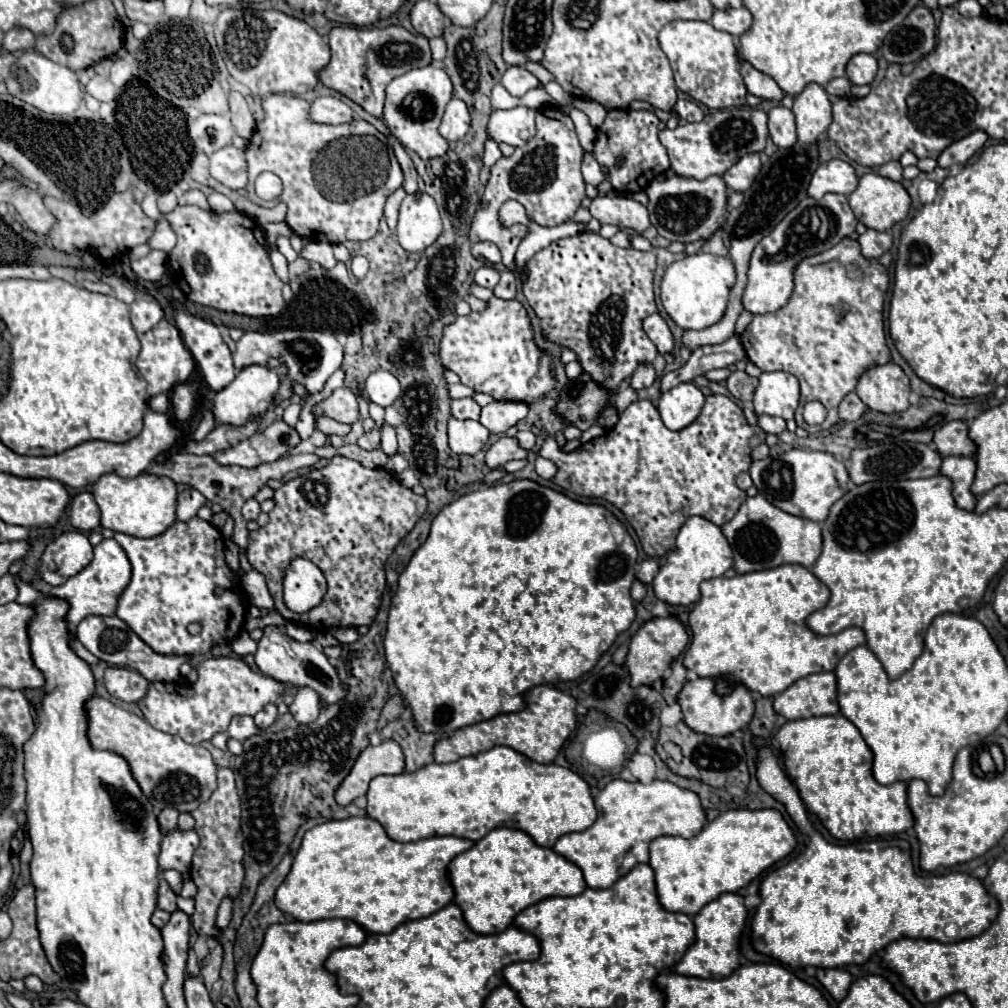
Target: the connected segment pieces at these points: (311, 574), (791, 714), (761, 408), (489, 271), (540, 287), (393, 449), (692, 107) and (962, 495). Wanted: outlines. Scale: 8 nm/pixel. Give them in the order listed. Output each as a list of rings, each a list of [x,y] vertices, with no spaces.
[[[294,559],[284,577],[284,601],[288,609],[306,613],[316,607],[326,593],[322,571],[308,559]]]
[[[814,673],[796,681],[774,697],[774,711],[786,719],[836,715],[838,701],[834,673]]]
[[[762,373],[754,393],[754,413],[792,419],[800,401],[798,379],[790,373]]]
[[[480,267],[474,275],[474,281],[480,285],[480,287],[488,287],[488,289],[494,289],[496,283],[500,279],[500,273],[492,267]]]
[[[578,233],[576,237],[566,237],[550,243],[546,249],[538,251],[534,259],[526,265],[528,279],[524,283],[524,295],[530,307],[540,317],[540,325],[546,337],[562,347],[568,347],[578,353],[578,361],[586,373],[592,375],[602,387],[616,391],[626,377],[634,373],[640,363],[650,363],[658,355],[654,343],[642,329],[646,315],[656,313],[654,301],[654,271],[656,255],[642,253],[636,249],[620,249],[612,245],[598,233]]]
[[[382,427],[382,441],[380,441],[382,451],[392,457],[398,453],[398,443],[396,443],[396,433],[392,427]]]
[[[678,101],[676,105],[674,105],[674,113],[680,117],[680,119],[686,119],[686,121],[692,121],[692,123],[696,123],[696,121],[702,121],[704,119],[704,113],[702,113],[702,109],[696,105],[696,103],[692,103],[692,101]]]
[[[944,457],[940,475],[946,475],[952,481],[952,495],[958,507],[964,511],[974,511],[976,497],[970,493],[974,481],[976,461],[972,457]]]

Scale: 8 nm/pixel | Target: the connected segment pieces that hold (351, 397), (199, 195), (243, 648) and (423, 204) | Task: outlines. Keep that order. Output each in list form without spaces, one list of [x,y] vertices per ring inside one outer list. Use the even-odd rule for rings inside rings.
[[[350,387],[334,389],[330,397],[314,405],[314,417],[330,417],[334,421],[348,425],[360,421],[360,411],[354,391]]]
[[[190,189],[186,191],[182,197],[180,197],[180,203],[188,203],[188,205],[198,205],[202,209],[210,209],[208,201],[206,201],[206,195],[200,191],[200,189]]]
[[[242,631],[242,633],[232,641],[232,649],[234,649],[236,655],[244,657],[244,655],[250,655],[250,653],[256,651],[256,641],[252,641],[246,631]]]
[[[426,193],[406,195],[400,207],[396,235],[408,253],[422,253],[442,233],[442,219],[434,199]]]

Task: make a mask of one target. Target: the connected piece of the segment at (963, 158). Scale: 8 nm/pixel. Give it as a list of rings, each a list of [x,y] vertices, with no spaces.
[[[974,131],[968,137],[952,143],[950,147],[946,147],[946,151],[942,151],[942,155],[938,157],[938,165],[942,169],[954,165],[954,163],[966,163],[972,155],[976,155],[976,151],[980,151],[986,143],[988,135],[984,131]]]

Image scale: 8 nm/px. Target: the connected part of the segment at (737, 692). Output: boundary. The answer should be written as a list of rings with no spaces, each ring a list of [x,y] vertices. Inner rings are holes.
[[[696,679],[696,681],[686,683],[682,687],[682,691],[678,693],[676,701],[678,701],[680,711],[684,715],[684,723],[692,731],[698,731],[704,735],[722,737],[722,735],[730,735],[734,731],[746,729],[752,715],[754,715],[754,699],[746,687],[738,685],[734,689],[734,693],[730,693],[728,697],[720,697],[714,693],[714,681],[712,679]]]

